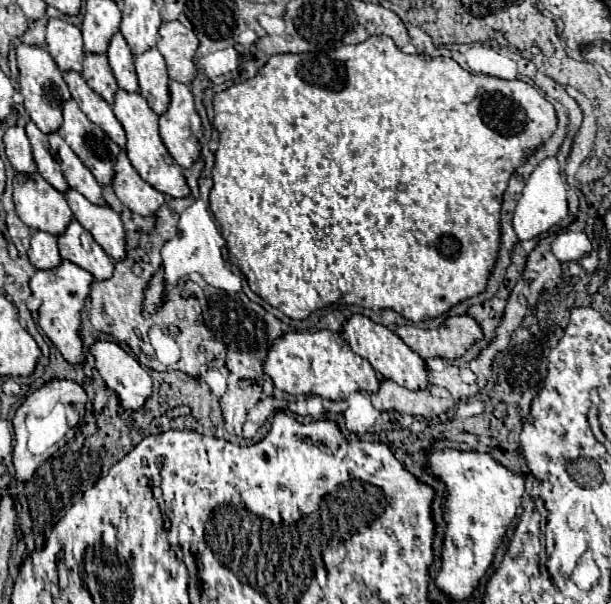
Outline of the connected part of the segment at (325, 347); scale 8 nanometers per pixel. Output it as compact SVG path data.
M318 330L318 332L284 332L276 338L272 344L272 350L268 352L268 358L264 360L264 372L272 378L274 386L288 394L316 394L328 400L346 400L352 392L376 392L378 390L378 378L374 368L368 364L368 360L354 354L348 346L348 342L338 334L330 330Z

